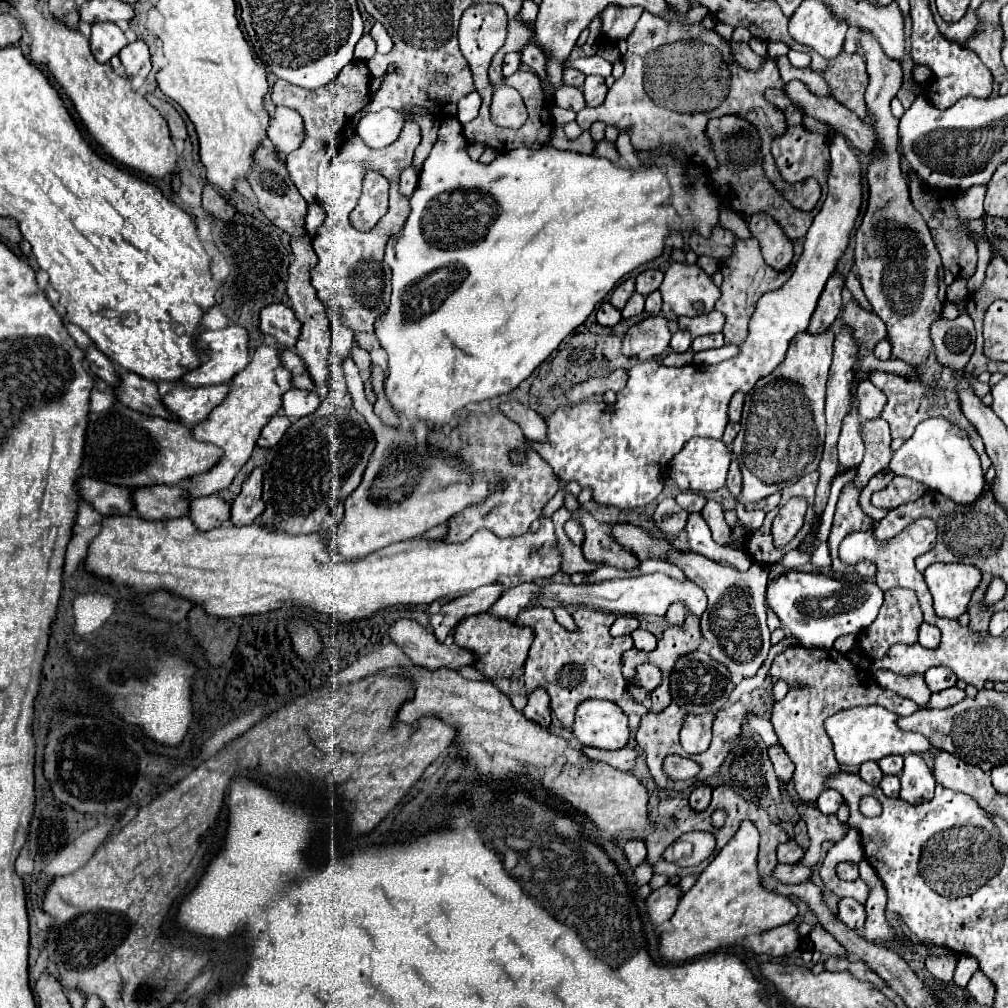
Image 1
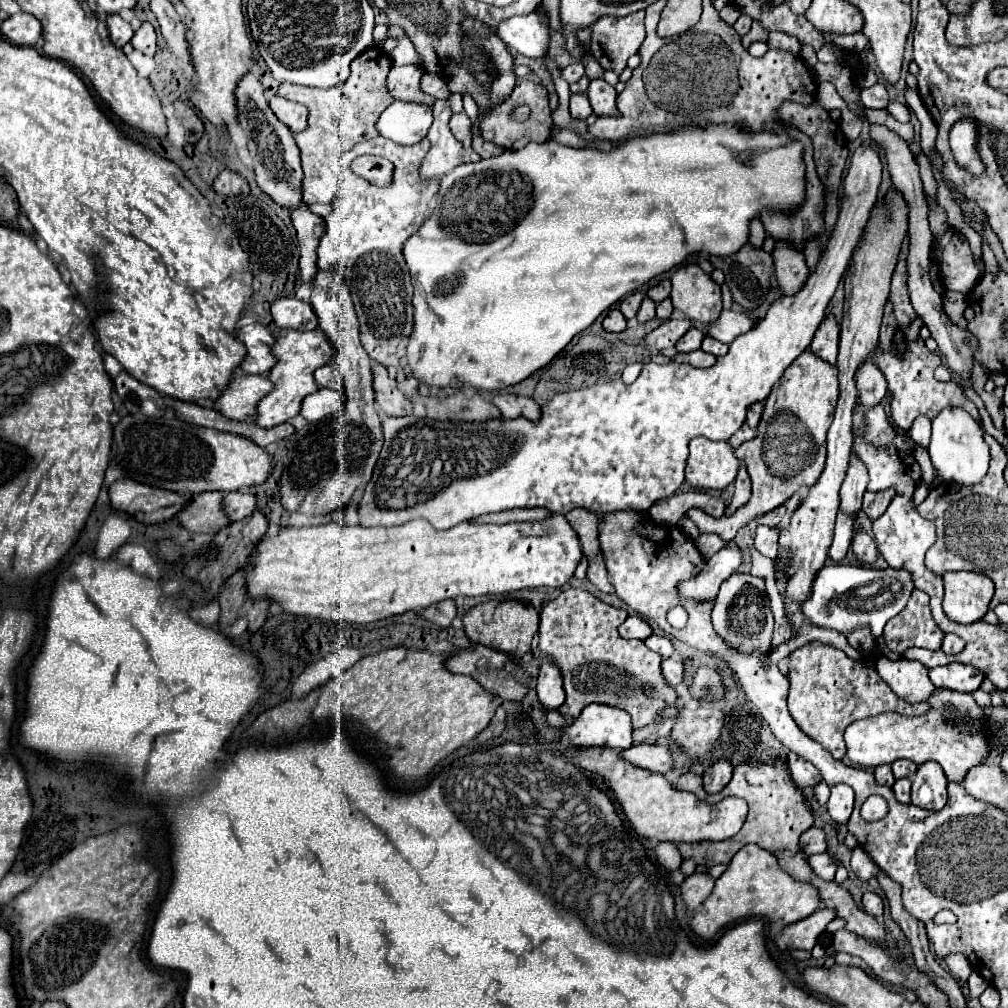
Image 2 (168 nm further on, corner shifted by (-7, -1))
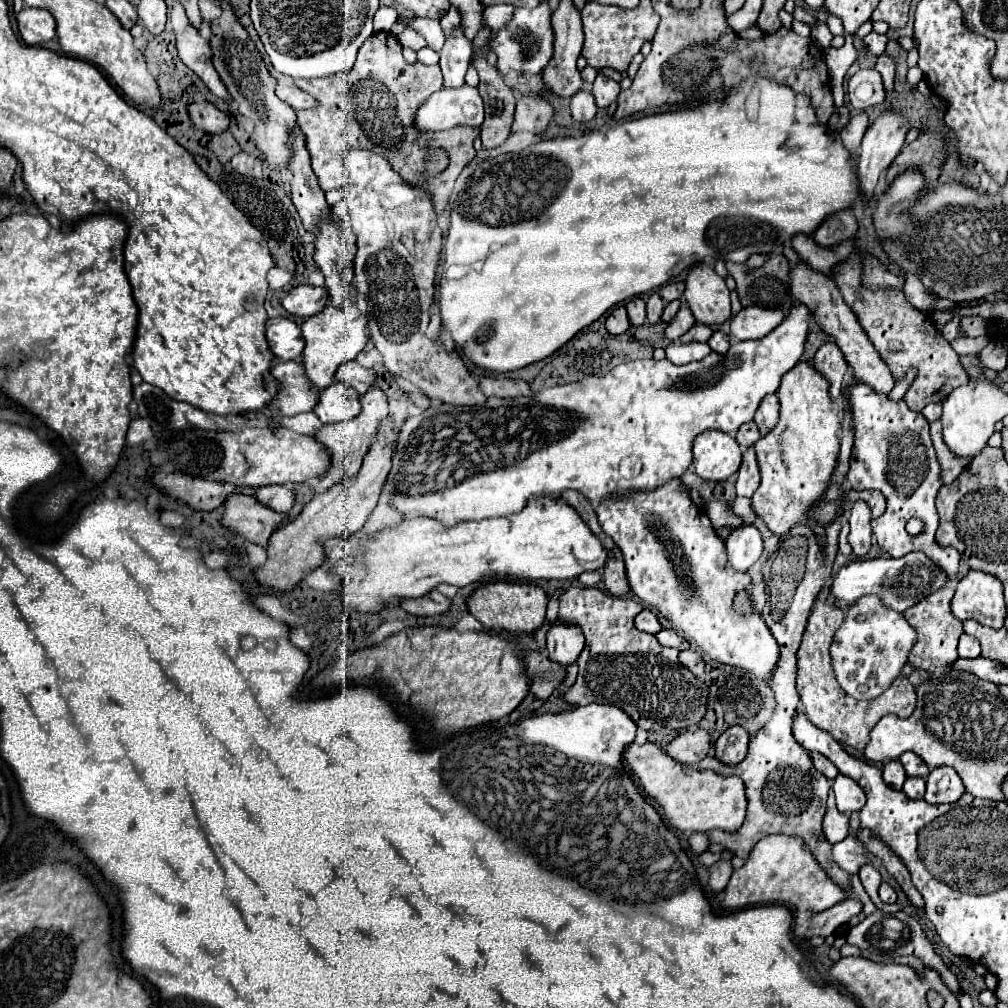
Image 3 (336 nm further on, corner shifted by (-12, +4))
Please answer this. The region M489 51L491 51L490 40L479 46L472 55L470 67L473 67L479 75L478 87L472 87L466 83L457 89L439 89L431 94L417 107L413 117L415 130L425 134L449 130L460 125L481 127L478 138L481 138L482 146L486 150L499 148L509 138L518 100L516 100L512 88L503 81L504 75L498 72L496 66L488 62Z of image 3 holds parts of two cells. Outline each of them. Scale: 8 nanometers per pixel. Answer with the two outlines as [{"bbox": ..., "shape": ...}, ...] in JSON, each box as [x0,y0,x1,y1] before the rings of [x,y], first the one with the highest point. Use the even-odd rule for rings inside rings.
[{"bbox":[470,40,518,150],"shape":[[[490,40],[486,41],[484,45],[479,46],[479,48],[475,50],[472,55],[470,67],[473,67],[479,75],[480,81],[478,84],[478,91],[484,103],[484,119],[480,126],[481,130],[478,138],[481,138],[480,140],[483,143],[483,148],[486,150],[493,150],[494,148],[499,148],[499,146],[509,138],[510,128],[514,119],[516,102],[518,100],[516,100],[512,88],[507,86],[503,81],[504,75],[498,72],[496,66],[488,62],[487,56],[489,51],[491,51]]]},{"bbox":[413,83,484,134],"shape":[[[466,83],[457,89],[439,89],[431,94],[417,107],[413,126],[425,134],[460,125],[480,127],[483,119],[484,103],[478,87]]]}]

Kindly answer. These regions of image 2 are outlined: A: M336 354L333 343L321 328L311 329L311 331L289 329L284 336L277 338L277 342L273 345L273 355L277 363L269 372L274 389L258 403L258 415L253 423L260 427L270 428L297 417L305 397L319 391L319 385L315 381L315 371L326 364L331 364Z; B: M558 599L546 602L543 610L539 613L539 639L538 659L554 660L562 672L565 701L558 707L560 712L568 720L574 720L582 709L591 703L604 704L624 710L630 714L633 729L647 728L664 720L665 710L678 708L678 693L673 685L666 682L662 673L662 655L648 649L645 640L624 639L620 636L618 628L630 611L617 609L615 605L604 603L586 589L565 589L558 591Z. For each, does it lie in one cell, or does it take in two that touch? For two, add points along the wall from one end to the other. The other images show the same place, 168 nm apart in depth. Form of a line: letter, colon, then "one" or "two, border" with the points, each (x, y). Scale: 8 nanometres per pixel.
A: one
B: one

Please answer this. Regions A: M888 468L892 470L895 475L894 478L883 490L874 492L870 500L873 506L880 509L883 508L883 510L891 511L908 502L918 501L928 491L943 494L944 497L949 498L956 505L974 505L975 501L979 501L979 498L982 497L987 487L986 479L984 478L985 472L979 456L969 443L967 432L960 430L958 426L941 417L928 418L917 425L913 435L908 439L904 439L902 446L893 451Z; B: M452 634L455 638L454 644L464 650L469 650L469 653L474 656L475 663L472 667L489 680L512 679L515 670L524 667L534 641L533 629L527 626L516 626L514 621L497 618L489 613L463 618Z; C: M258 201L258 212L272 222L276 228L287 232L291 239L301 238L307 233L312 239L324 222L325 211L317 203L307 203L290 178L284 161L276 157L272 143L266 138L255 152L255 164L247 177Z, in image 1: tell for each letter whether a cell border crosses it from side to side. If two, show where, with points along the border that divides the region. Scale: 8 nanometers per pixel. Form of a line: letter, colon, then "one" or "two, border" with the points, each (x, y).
A: two, border (895, 475), (918, 481), (928, 490)
B: one
C: two, border (309, 203), (306, 206), (307, 211), (304, 217), (304, 230), (306, 232)

